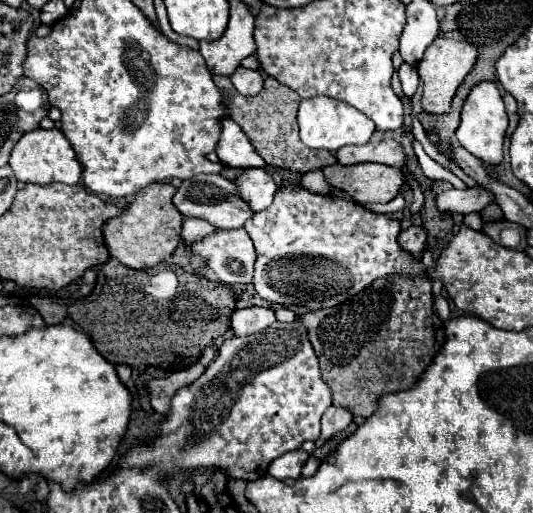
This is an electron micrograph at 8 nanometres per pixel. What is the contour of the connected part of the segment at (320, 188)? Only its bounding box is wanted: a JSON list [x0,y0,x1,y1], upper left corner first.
[299,170,331,194]

